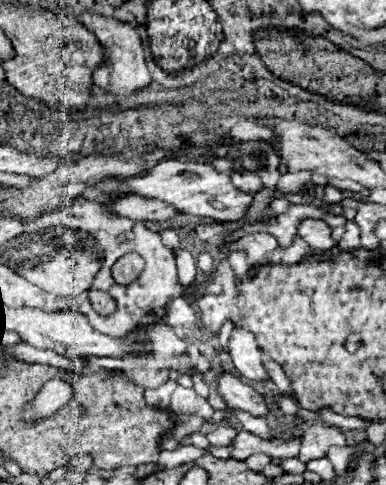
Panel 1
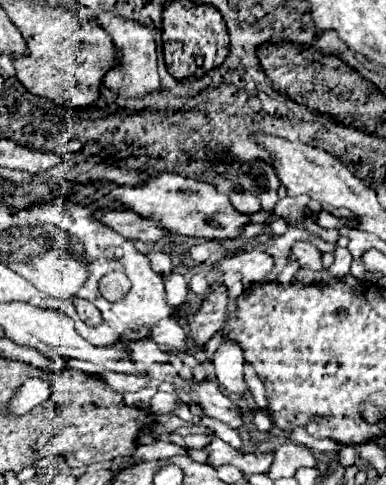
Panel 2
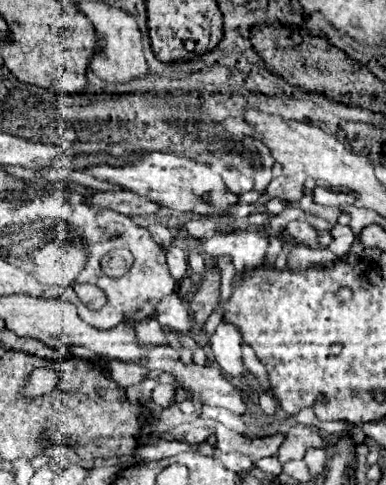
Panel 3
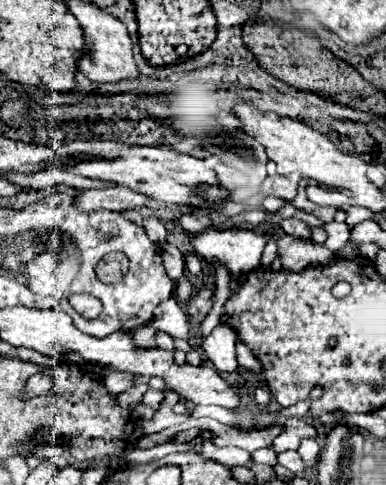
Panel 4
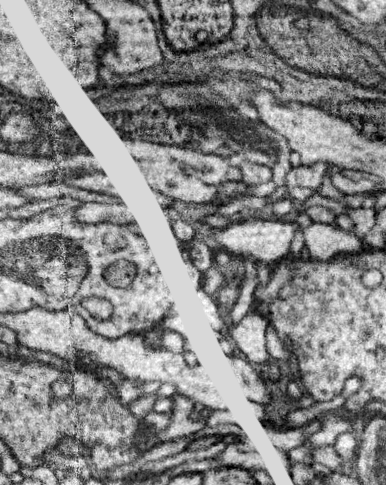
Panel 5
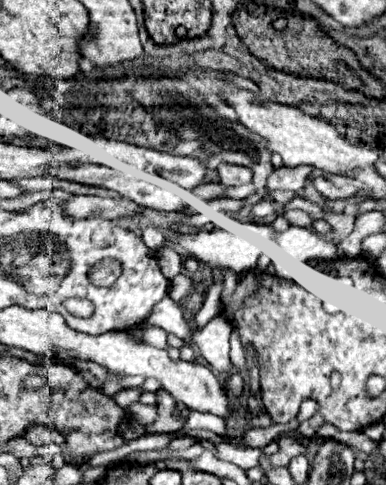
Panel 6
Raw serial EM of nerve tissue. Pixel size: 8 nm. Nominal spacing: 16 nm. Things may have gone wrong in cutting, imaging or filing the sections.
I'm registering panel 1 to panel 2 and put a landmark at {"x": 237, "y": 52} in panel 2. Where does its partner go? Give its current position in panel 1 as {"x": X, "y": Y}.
{"x": 231, "y": 37}

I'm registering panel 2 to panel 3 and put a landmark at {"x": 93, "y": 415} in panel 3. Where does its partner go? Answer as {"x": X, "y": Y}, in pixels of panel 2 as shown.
{"x": 87, "y": 422}

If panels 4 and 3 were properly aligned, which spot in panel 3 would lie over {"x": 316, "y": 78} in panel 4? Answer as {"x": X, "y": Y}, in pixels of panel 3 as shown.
{"x": 325, "y": 77}

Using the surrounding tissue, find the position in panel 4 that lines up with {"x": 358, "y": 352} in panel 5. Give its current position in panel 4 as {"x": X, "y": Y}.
{"x": 324, "y": 361}

